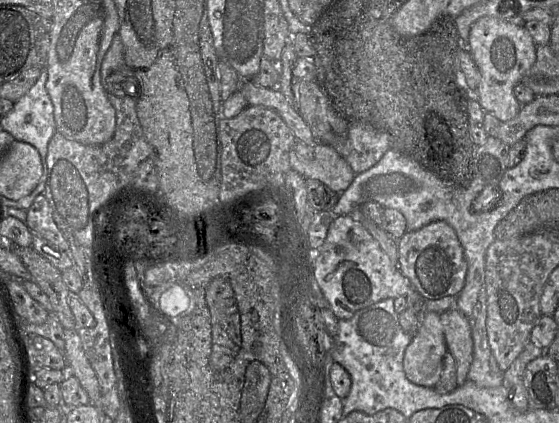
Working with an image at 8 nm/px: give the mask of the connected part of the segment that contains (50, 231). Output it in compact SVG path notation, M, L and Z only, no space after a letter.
M43 193L34 199L27 210L25 223L33 235L41 235L60 249L68 251L69 243L56 225L51 206Z

